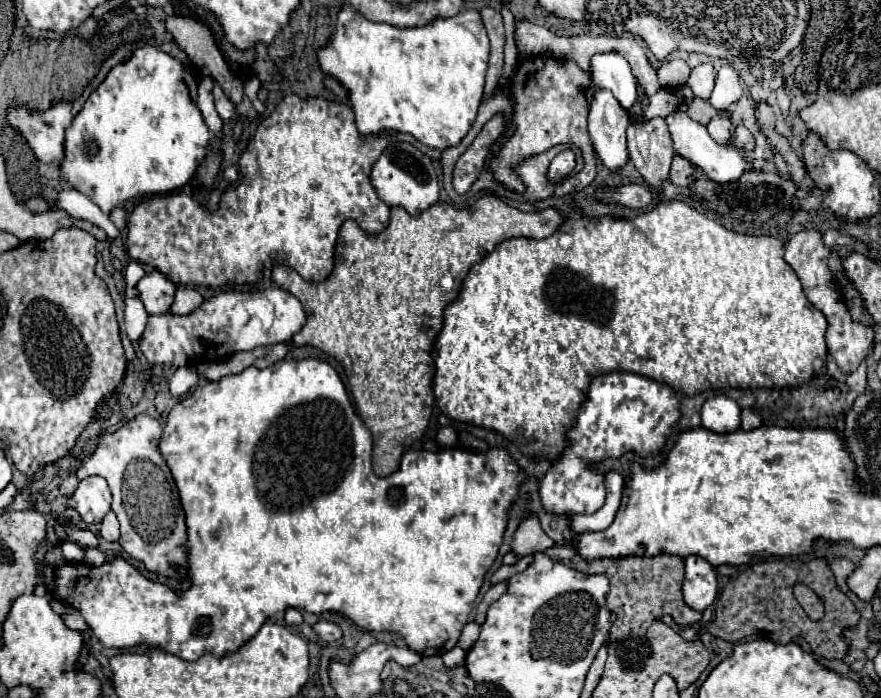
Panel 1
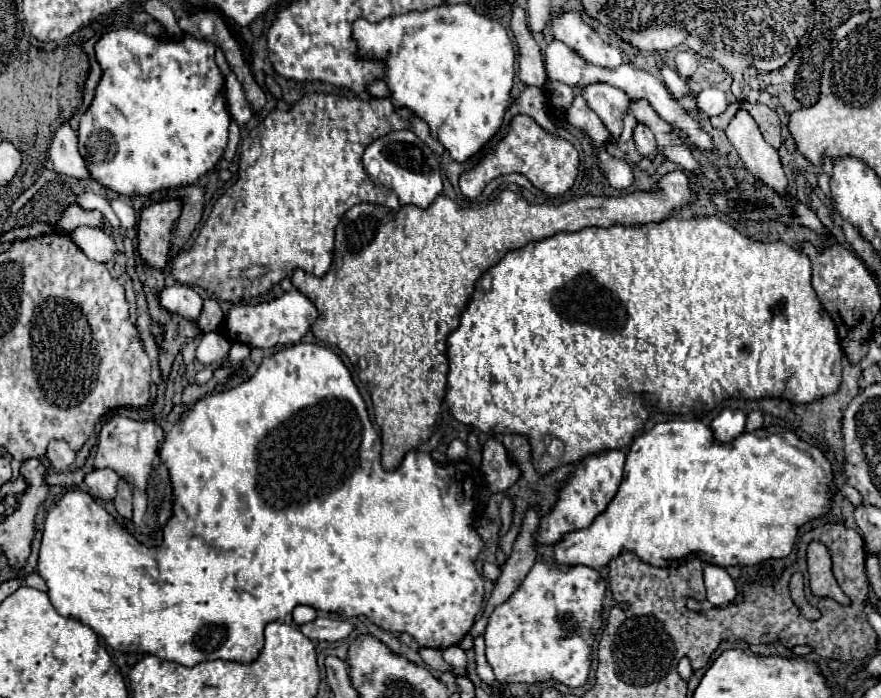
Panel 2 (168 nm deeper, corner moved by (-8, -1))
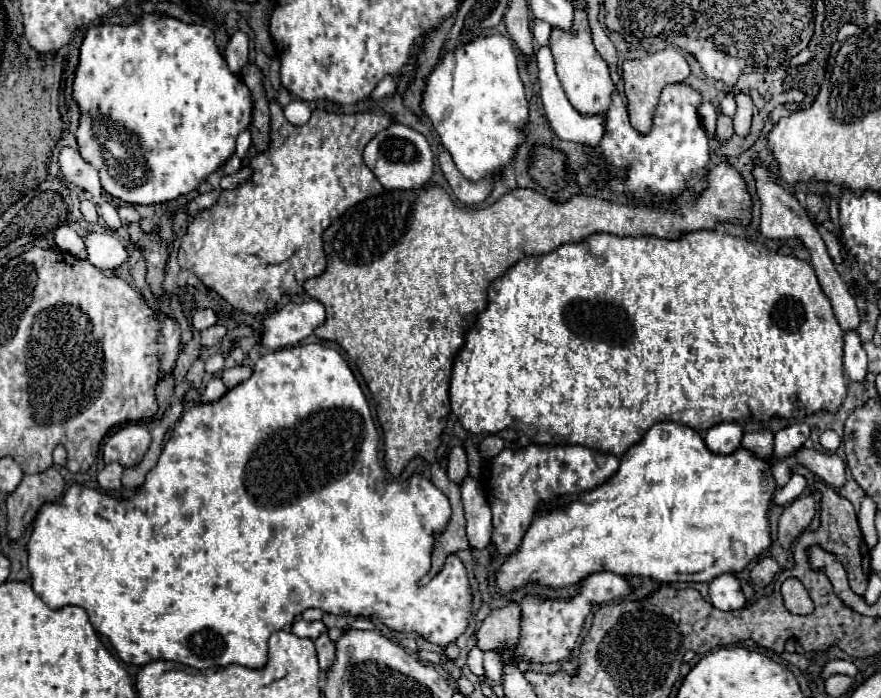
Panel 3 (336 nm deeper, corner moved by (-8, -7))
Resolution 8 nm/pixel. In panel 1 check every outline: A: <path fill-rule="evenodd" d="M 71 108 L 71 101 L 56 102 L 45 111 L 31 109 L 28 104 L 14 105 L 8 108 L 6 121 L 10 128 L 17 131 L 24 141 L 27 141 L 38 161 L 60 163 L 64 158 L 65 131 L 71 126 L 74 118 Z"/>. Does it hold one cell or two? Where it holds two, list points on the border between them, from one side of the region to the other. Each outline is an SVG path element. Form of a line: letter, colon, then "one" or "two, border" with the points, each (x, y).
A: one

